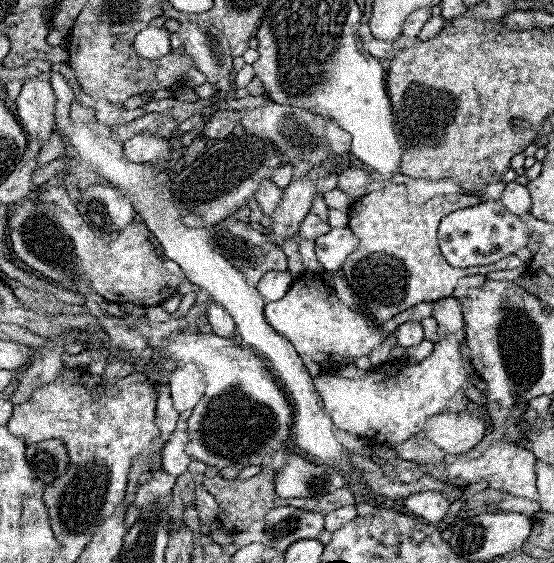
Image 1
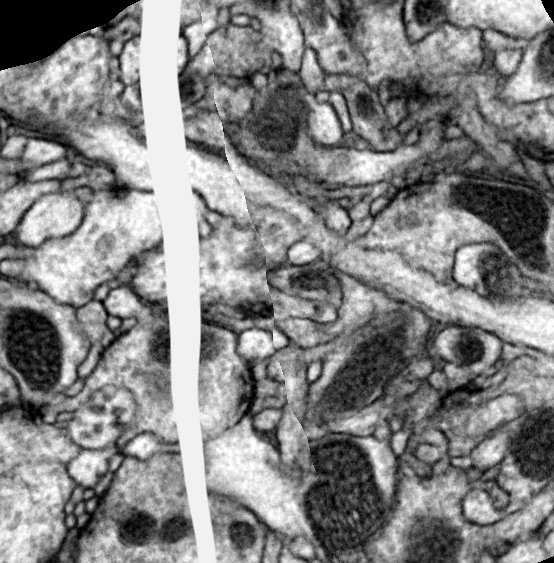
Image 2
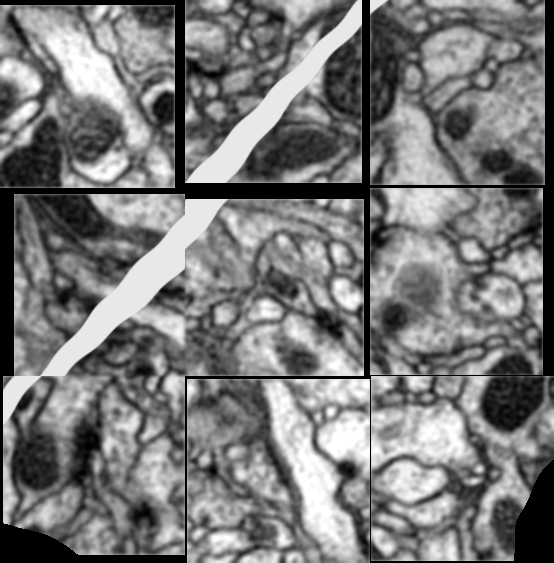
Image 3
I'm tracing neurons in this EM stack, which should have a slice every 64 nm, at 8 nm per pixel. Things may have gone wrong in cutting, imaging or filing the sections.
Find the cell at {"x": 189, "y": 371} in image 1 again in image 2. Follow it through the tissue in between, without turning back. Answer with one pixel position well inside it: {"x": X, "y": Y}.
{"x": 324, "y": 127}

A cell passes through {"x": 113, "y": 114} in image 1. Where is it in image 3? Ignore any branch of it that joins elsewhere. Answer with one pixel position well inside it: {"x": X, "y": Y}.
{"x": 105, "y": 37}

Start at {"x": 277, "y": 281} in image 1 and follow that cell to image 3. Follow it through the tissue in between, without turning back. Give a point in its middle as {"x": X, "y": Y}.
{"x": 267, "y": 308}

